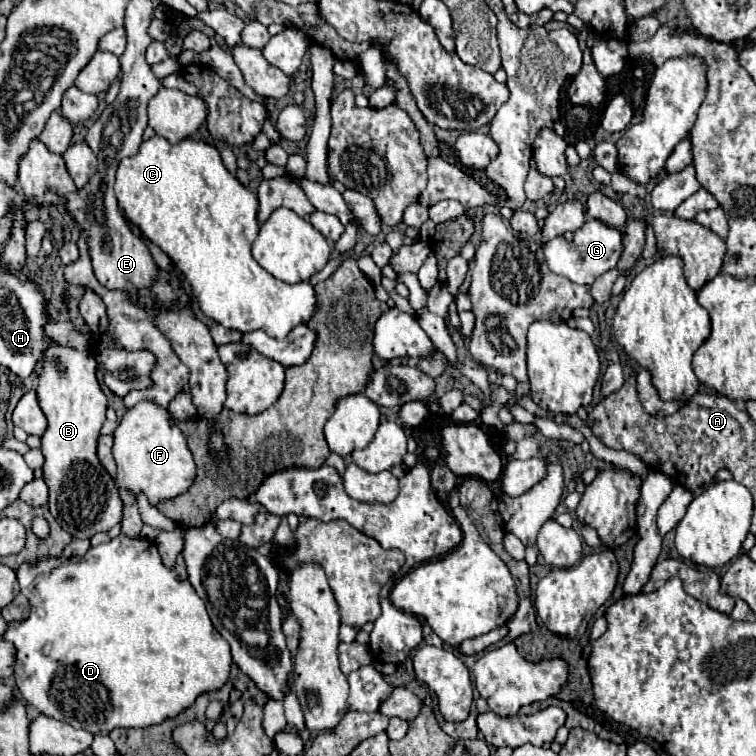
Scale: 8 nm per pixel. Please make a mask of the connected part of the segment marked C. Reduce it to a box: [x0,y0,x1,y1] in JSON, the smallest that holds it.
[114,136,316,338]

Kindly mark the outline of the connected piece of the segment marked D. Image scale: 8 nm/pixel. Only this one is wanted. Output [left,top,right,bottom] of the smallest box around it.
[2,538,232,734]

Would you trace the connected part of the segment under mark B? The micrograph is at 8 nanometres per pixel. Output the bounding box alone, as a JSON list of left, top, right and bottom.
[38,346,122,538]

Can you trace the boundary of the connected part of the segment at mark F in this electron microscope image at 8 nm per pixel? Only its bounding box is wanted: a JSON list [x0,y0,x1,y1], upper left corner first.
[114,400,196,504]

